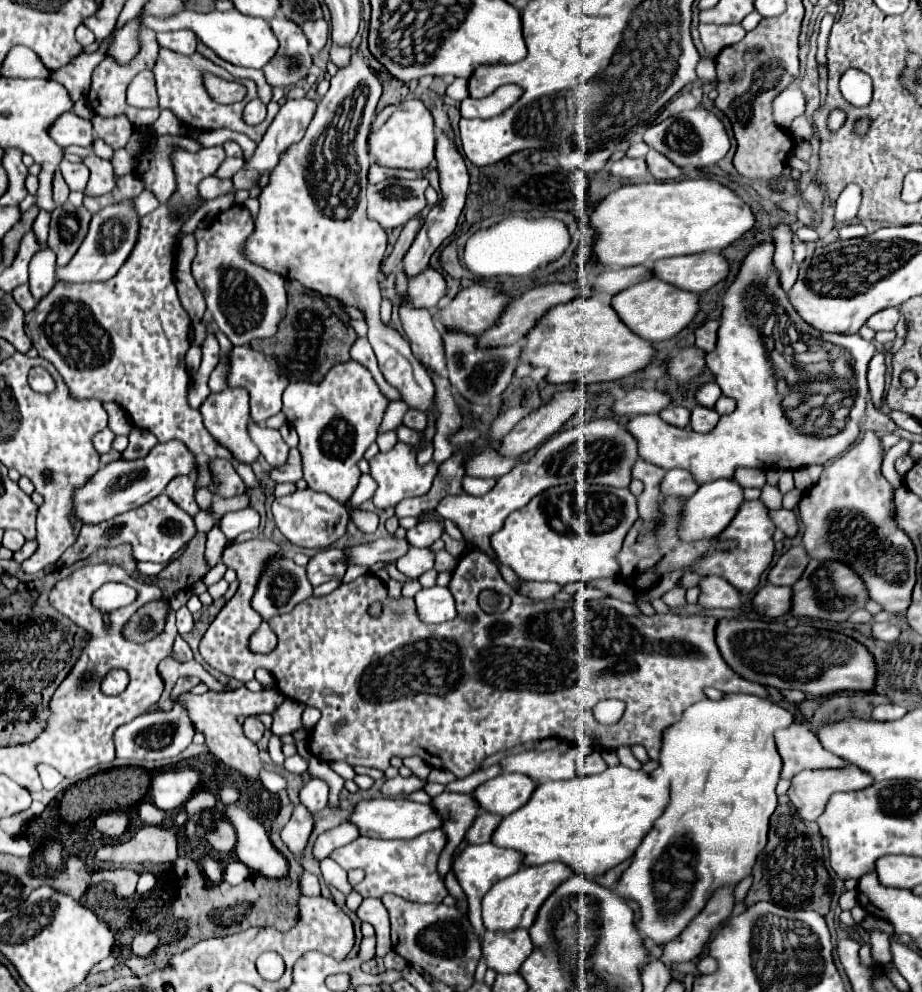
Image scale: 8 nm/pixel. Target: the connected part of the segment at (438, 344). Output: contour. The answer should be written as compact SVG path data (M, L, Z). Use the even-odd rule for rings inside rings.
M397 268L395 274L395 290L401 298L399 320L403 324L405 336L411 342L413 354L437 374L445 372L445 354L443 354L443 338L439 328L433 322L433 316L427 308L413 308L407 304L407 284L409 278L403 274L403 268Z

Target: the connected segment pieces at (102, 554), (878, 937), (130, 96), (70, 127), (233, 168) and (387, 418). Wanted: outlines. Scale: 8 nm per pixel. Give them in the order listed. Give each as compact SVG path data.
M129 544L99 550L91 558L85 560L85 564L95 564L95 562L117 562L117 564L123 564L129 570L129 574L133 574L133 576L137 574L137 562L135 562L135 558L131 558L131 546Z
M871 932L869 934L871 944L871 956L877 964L891 962L891 948L889 948L889 936L883 932Z
M145 70L133 78L133 82L127 88L127 102L137 108L155 108L157 106L155 78L153 78L151 70Z
M73 112L63 114L63 118L59 118L49 132L51 132L51 138L63 148L71 146L71 144L89 148L89 146L93 146L93 140L95 140L91 120L83 120L83 118L75 116Z
M225 158L223 160L223 164L219 166L219 170L215 172L215 176L217 178L221 178L221 180L227 180L227 178L233 178L233 174L235 172L239 172L241 168L243 168L243 160L241 158Z
M401 399L391 401L379 427L379 434L397 429L402 424L403 416L408 409L407 404Z

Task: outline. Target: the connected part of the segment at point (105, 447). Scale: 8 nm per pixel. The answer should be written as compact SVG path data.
M109 428L101 430L99 434L95 434L93 444L95 444L95 448L99 450L99 454L105 454L105 452L111 450L111 442L113 442L113 438L115 438L115 434L113 434Z

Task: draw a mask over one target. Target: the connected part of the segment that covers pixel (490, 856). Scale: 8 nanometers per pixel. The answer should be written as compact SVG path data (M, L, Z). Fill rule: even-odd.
M491 842L487 844L475 844L475 846L467 846L459 858L455 860L453 868L455 868L455 876L461 884L461 888L465 890L467 894L468 907L469 907L469 920L473 926L475 926L475 934L481 943L483 942L483 936L485 933L485 928L483 926L483 920L481 915L481 901L483 896L487 894L487 890L491 890L491 886L511 874L515 874L517 870L521 870L523 866L523 856L521 852L515 852L511 848L499 848Z

